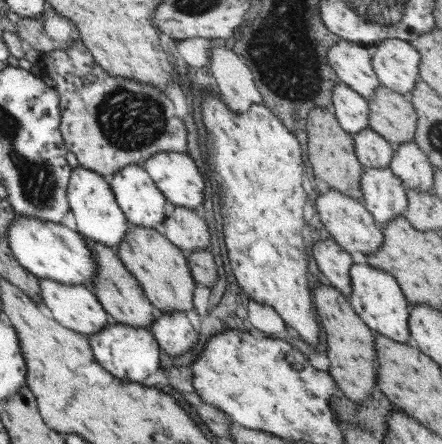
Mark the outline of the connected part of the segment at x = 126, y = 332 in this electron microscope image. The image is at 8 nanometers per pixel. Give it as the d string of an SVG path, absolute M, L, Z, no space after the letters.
M110 321L99 332L89 334L86 338L95 361L115 378L139 384L141 380L145 380L149 374L153 374L160 368L158 344L145 328L131 328Z

